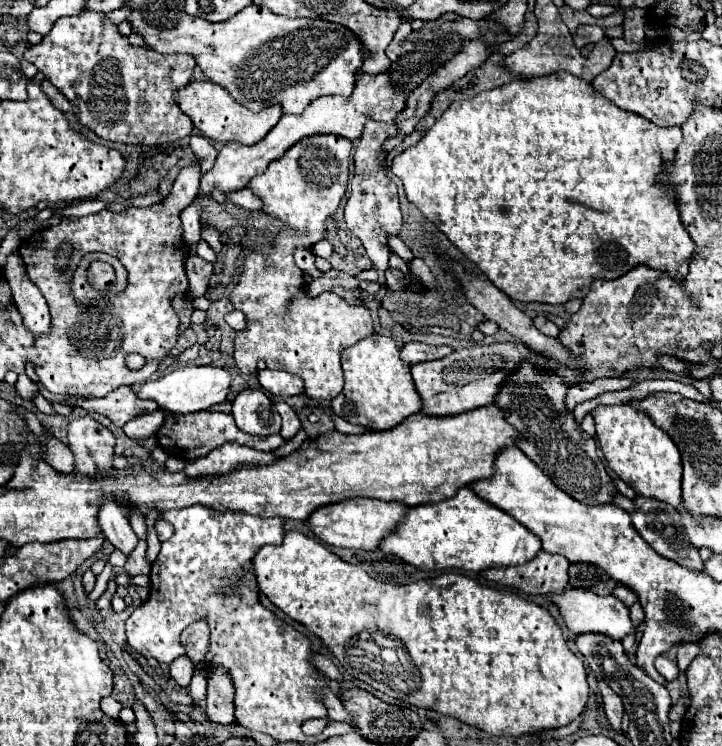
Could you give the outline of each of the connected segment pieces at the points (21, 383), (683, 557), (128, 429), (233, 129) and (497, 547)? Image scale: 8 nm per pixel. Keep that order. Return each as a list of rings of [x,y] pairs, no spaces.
[[[20,374],[20,376],[18,376],[18,382],[16,382],[16,390],[18,390],[18,394],[20,394],[22,398],[32,400],[32,396],[34,396],[36,390],[38,390],[38,384],[32,382],[26,374]]]
[[[636,496],[632,502],[636,506],[636,510],[630,514],[634,528],[660,556],[674,560],[690,570],[704,568],[704,562],[698,556],[698,550],[692,548],[692,544],[688,544],[688,538],[684,536],[684,526],[680,524],[680,512],[676,508],[672,508],[660,500],[654,500],[654,498],[644,498],[644,496]]]
[[[156,410],[156,412],[148,414],[148,416],[140,416],[140,418],[130,420],[122,428],[124,428],[124,432],[130,438],[134,438],[136,442],[140,442],[142,438],[156,434],[158,428],[164,424],[164,418],[166,418],[166,414],[162,410]]]
[[[210,80],[188,82],[188,86],[182,88],[176,94],[176,102],[180,104],[182,112],[192,118],[194,126],[206,138],[212,138],[212,140],[218,140],[218,142],[232,142],[234,140],[234,142],[248,144],[248,146],[260,142],[266,136],[266,132],[270,132],[276,126],[276,122],[280,120],[280,116],[282,116],[282,106],[280,104],[268,106],[268,108],[264,108],[260,112],[252,112],[246,106],[232,100],[228,90],[224,90],[220,84],[210,82]]]
[[[460,488],[452,498],[414,506],[400,530],[396,528],[382,540],[380,550],[422,570],[456,568],[482,572],[486,568],[520,566],[542,550],[542,542],[518,520],[478,498],[470,488]]]

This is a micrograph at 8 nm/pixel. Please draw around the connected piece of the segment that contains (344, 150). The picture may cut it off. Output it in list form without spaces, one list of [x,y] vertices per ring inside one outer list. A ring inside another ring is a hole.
[[[310,136],[300,144],[294,144],[280,160],[272,162],[270,168],[254,176],[248,188],[262,200],[260,212],[274,218],[282,228],[274,234],[274,244],[268,252],[258,254],[256,250],[244,250],[240,280],[230,292],[230,302],[234,308],[246,314],[246,328],[240,330],[234,338],[234,368],[244,378],[246,388],[256,388],[256,362],[264,360],[272,370],[284,370],[288,374],[300,376],[304,380],[304,396],[314,400],[334,400],[342,392],[342,368],[340,368],[340,350],[344,346],[356,344],[364,336],[370,336],[372,318],[368,308],[348,304],[342,296],[334,292],[322,292],[318,296],[308,296],[304,274],[294,262],[296,248],[312,248],[318,240],[326,238],[324,222],[332,216],[346,192],[348,184],[348,156],[352,142],[340,136]]]

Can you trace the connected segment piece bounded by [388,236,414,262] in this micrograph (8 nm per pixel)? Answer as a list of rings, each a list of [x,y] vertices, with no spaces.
[[[388,236],[388,246],[390,246],[390,248],[392,248],[404,262],[410,262],[410,260],[414,258],[414,254],[412,254],[412,252],[398,240],[398,236]]]

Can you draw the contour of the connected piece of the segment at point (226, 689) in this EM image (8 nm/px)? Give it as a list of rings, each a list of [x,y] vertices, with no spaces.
[[[222,668],[210,670],[214,674],[208,676],[208,696],[206,696],[206,712],[212,722],[234,724],[234,692],[228,674]]]

